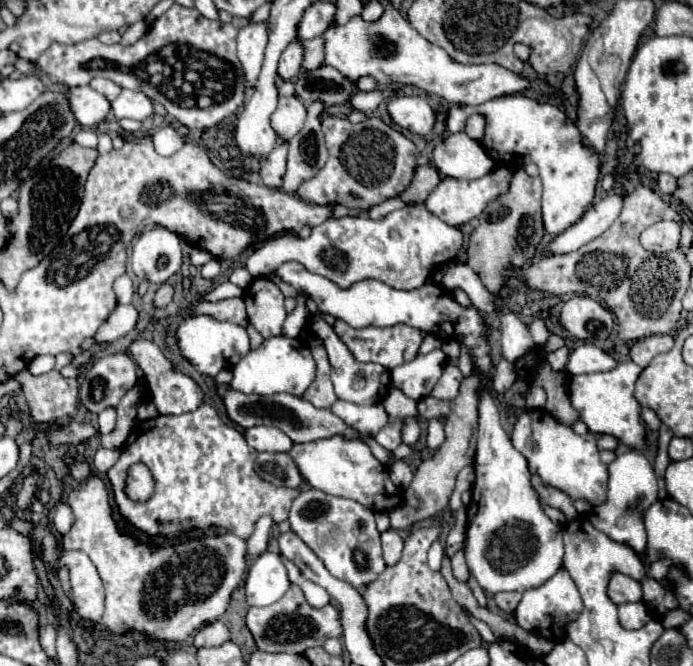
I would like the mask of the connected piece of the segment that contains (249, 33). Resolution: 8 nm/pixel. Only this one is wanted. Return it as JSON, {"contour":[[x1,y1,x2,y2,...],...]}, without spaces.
{"contour":[[249,24,239,30,237,56,243,64,247,88,253,88,263,64,263,52,267,46,267,24]]}

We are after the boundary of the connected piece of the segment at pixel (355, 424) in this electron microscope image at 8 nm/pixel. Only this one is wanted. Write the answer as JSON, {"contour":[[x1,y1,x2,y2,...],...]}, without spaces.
{"contour":[[337,400,331,406,331,412,335,416,343,418,343,422,347,422,347,426,351,426,353,430,357,430,359,434,365,434,365,436,375,436,379,432,379,428,385,428,389,424,389,414,385,412,385,408,381,404,361,406,361,404]]}

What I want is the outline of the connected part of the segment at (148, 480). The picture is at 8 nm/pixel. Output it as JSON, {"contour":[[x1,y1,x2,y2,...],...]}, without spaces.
{"contour":[[135,464,129,468,129,478,127,478,127,494,133,500,147,500,153,494,153,478,143,464]]}

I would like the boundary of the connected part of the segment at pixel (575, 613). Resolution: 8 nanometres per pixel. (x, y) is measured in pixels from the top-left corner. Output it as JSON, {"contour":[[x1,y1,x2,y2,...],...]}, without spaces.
{"contour":[[559,568,559,572,549,578,543,586,527,590,515,610,515,622,527,630,527,632,535,632,543,638,551,638,551,640,563,640,567,636,567,626,579,618,583,610,583,602,579,596,579,590,575,586,575,582,571,580,571,576,567,574,565,568]]}

